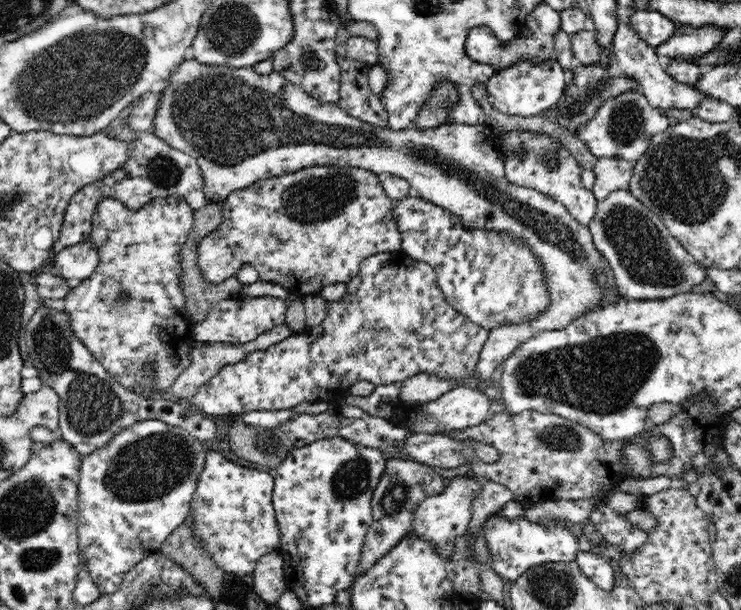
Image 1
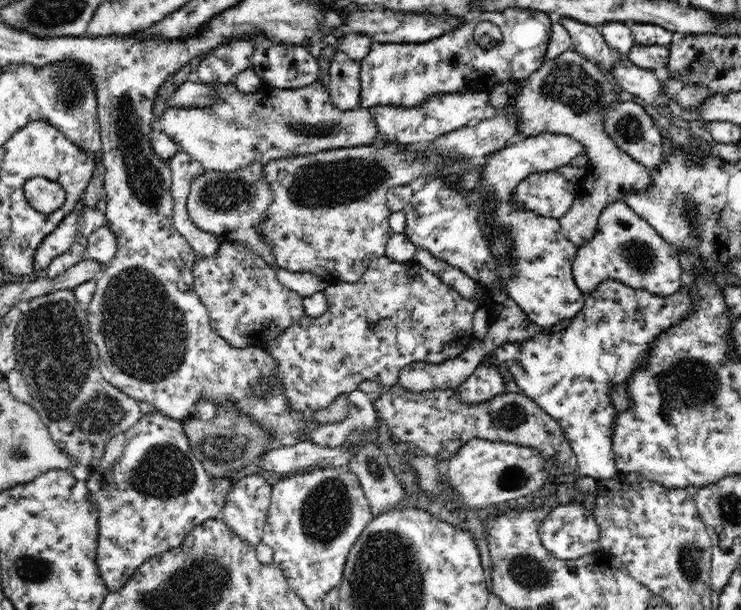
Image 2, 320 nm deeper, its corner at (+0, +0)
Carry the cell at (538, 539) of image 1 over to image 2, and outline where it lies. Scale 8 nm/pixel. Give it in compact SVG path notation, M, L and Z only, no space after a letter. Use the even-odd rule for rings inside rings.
M582 503L558 505L544 518L538 528L538 537L544 548L558 560L570 561L586 557L587 554L602 550L600 529L592 510L587 510Z

